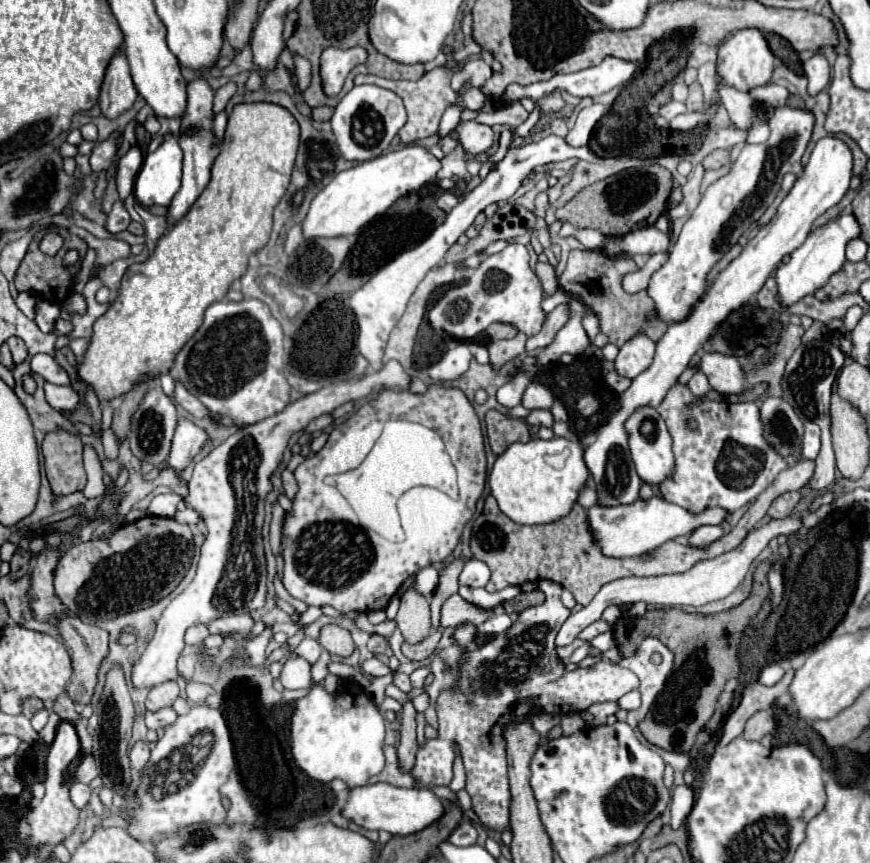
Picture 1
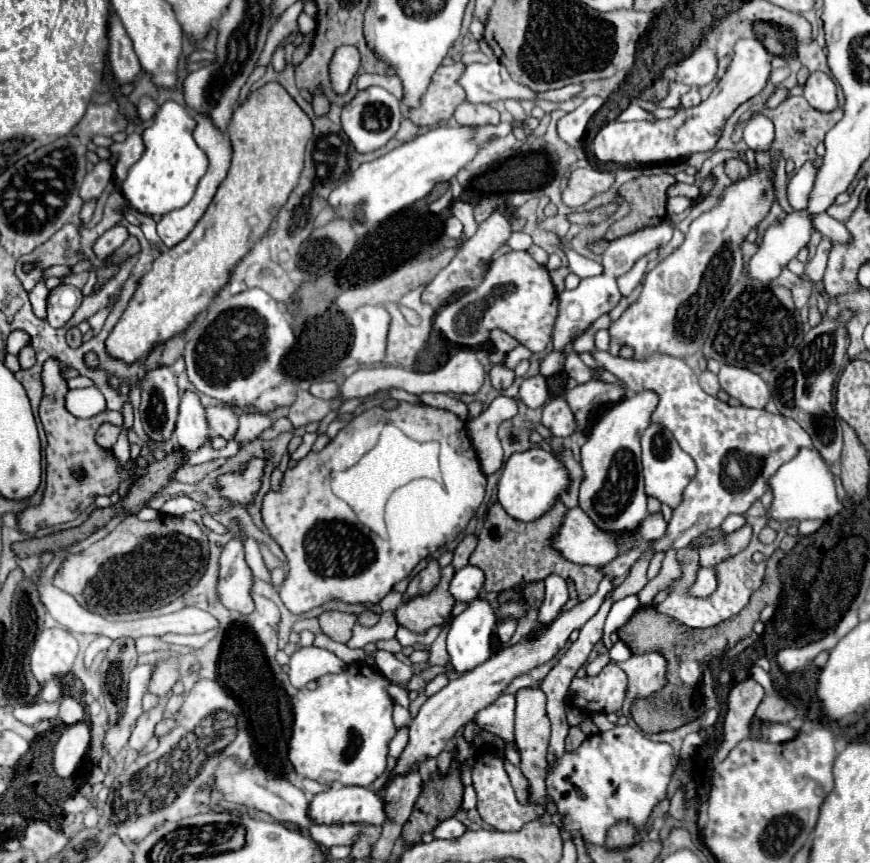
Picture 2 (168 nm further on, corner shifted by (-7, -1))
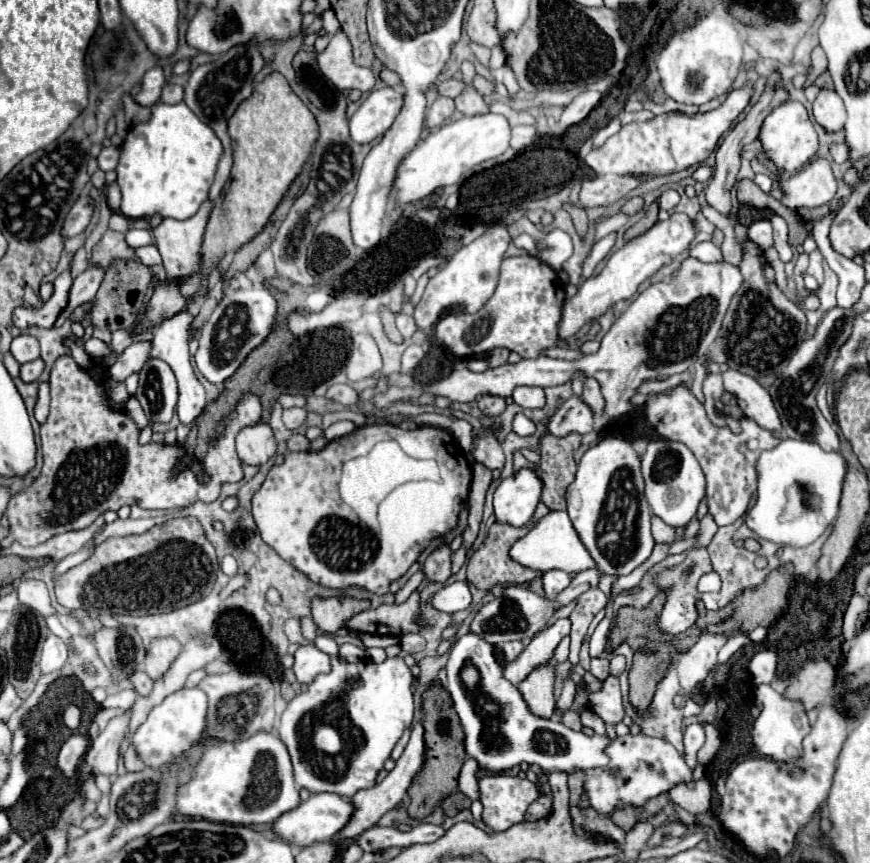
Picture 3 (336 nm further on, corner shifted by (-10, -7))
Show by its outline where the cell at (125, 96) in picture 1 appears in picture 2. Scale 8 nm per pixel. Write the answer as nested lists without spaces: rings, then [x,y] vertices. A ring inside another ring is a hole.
[[[110,11],[108,39],[110,39],[108,59],[110,59],[110,69],[112,69],[114,81],[120,85],[132,83],[136,79],[136,75],[142,71],[142,67],[140,67],[138,57],[132,49],[132,41],[114,11]]]

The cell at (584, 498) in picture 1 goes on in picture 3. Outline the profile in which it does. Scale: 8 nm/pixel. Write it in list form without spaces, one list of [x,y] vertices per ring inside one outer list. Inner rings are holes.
[[[545,431],[539,439],[539,477],[543,481],[541,501],[551,511],[565,509],[565,491],[575,479],[575,459],[573,453],[581,445],[579,433],[569,433],[567,437],[555,437]]]

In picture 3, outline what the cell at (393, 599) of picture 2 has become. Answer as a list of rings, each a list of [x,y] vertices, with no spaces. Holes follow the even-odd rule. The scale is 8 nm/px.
[[[419,569],[417,573],[413,573],[413,575],[409,577],[409,581],[405,583],[405,587],[395,595],[395,601],[397,601],[397,603],[403,603],[403,601],[405,601],[405,599],[407,599],[407,597],[417,589],[417,587],[419,587],[419,583],[423,581],[423,577],[425,577],[425,575],[423,575],[421,569]]]

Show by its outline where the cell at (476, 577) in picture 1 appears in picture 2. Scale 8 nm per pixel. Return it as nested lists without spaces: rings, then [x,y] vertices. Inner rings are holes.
[[[466,565],[464,569],[460,569],[452,583],[450,583],[450,593],[454,595],[456,601],[470,601],[474,597],[480,595],[482,591],[482,585],[484,585],[484,571],[480,571],[478,567],[472,567],[472,565]]]

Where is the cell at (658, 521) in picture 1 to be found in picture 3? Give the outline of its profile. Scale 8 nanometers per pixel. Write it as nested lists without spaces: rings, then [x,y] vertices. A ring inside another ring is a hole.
[[[553,511],[553,513],[547,513],[545,517],[541,517],[539,521],[535,521],[533,527],[527,531],[527,535],[521,537],[519,541],[515,541],[515,545],[511,545],[509,557],[515,563],[541,571],[541,573],[549,571],[549,569],[563,569],[567,573],[579,573],[579,571],[595,567],[595,561],[591,559],[589,551],[577,537],[577,531],[573,529],[573,525],[569,521],[567,511]]]

